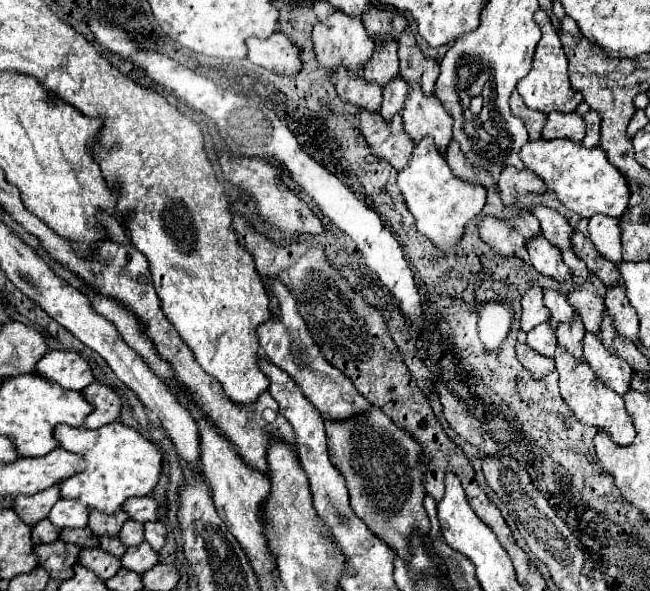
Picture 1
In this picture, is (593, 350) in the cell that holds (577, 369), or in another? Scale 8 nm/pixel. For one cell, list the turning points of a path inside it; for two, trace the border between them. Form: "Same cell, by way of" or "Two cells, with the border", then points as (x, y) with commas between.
Two cells, with the border (583, 359), (591, 366), (591, 369), (604, 383), (604, 386), (616, 391), (616, 394), (623, 397)

